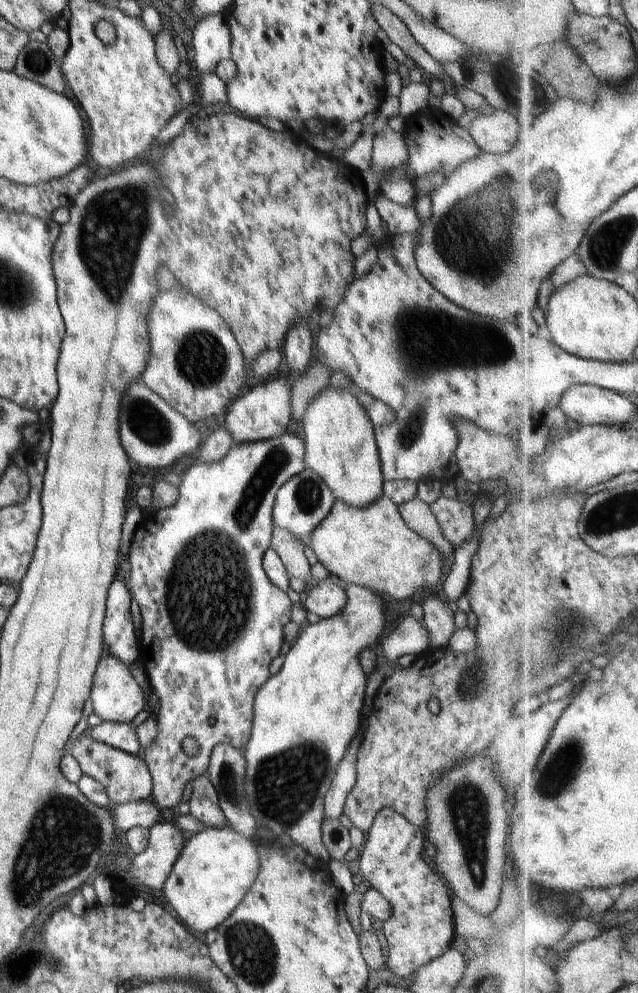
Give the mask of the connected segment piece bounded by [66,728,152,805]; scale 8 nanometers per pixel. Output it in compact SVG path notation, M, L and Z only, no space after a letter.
M87 728L78 739L69 740L66 744L67 752L78 761L83 774L98 781L107 790L107 795L119 805L147 801L152 794L152 780L142 756L133 755L103 742L98 742L89 735L89 730L90 728Z

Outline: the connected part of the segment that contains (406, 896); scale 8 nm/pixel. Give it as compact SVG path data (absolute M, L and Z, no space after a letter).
M384 807L375 816L358 858L362 878L391 904L391 917L378 922L377 926L381 927L389 944L389 970L402 977L442 956L456 936L446 882L422 859L422 833L398 812Z

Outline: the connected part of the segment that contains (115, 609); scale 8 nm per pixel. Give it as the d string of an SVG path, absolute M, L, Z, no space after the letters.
M122 577L114 579L107 592L107 609L103 620L103 643L127 667L140 658L139 640L134 634L130 614L131 597Z

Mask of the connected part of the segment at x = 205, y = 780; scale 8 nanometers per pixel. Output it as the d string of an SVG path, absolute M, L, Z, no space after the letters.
M206 774L194 782L194 791L189 800L190 814L203 822L207 828L224 828L227 822L219 805L216 789Z

